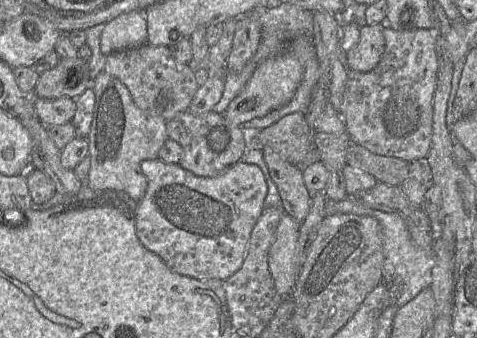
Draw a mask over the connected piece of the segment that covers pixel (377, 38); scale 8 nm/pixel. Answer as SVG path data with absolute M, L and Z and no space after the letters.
M382 23L365 25L360 28L358 43L347 52L347 66L359 72L369 72L374 69L385 49Z

